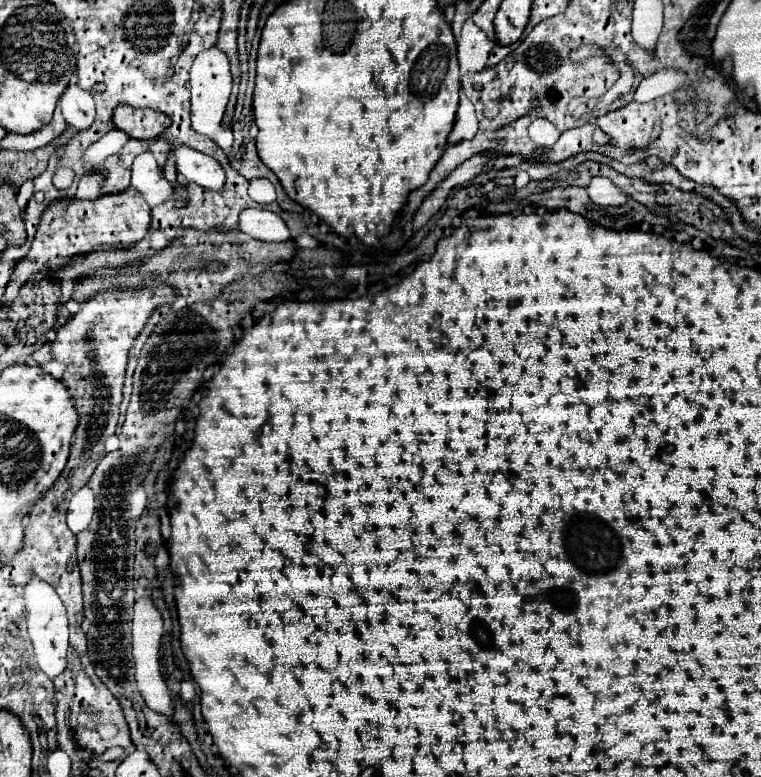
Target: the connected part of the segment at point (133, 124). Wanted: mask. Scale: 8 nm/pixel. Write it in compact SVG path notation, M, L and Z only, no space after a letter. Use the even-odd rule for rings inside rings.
M126 104L116 106L112 122L118 130L126 132L130 138L136 140L152 140L170 126L170 118L166 114L150 108L140 110Z

